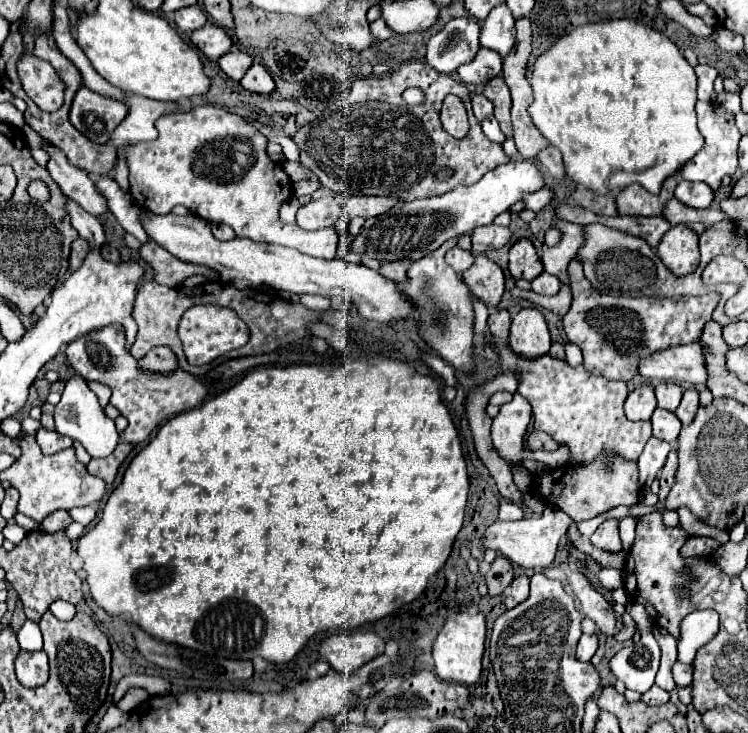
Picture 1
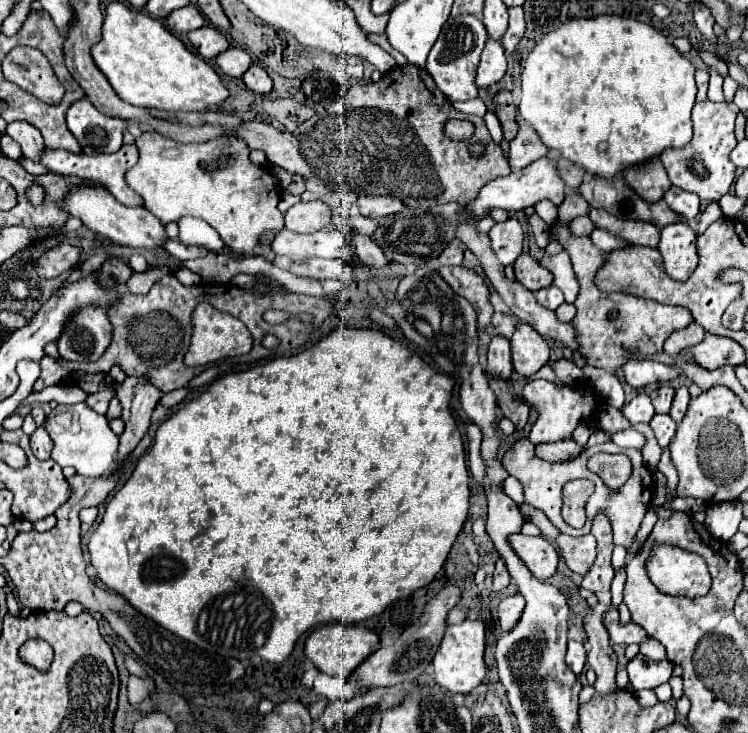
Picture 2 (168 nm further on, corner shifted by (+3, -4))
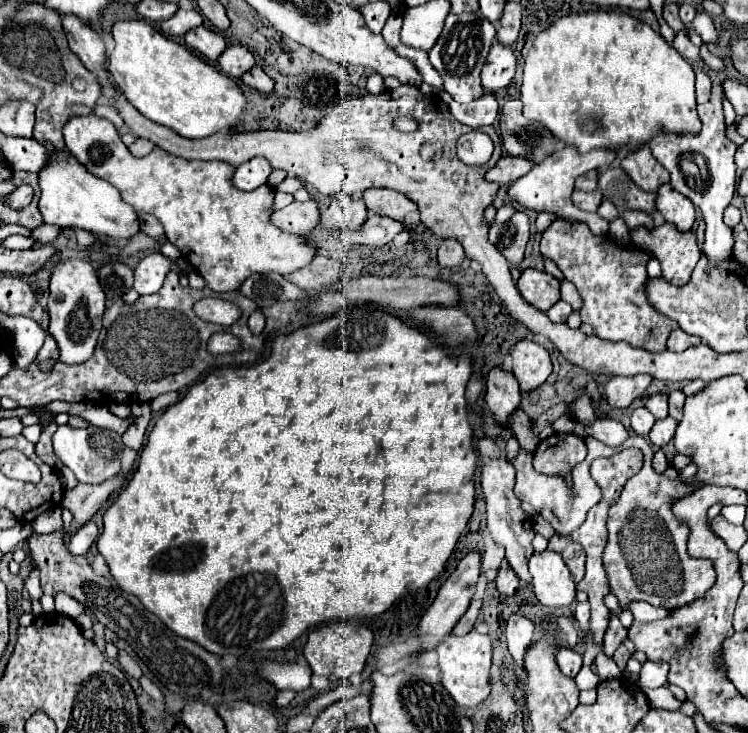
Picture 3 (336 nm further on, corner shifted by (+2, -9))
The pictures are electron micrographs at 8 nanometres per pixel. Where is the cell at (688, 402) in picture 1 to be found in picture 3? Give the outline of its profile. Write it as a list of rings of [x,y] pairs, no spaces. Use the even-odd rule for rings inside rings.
[[[671,391],[669,393],[669,415],[677,421],[683,417],[683,403],[685,403],[683,391]]]

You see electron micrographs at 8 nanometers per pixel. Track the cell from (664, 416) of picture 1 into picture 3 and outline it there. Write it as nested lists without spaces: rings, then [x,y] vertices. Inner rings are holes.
[[[673,417],[659,419],[659,421],[655,421],[653,429],[649,431],[649,441],[653,445],[657,445],[657,447],[663,447],[663,445],[667,445],[673,439],[675,429],[677,429],[677,421]]]

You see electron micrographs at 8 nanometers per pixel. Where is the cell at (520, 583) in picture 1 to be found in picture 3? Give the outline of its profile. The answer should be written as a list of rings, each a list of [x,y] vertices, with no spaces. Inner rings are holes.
[[[513,613],[507,621],[505,627],[505,635],[507,635],[507,645],[509,645],[509,653],[513,655],[515,663],[519,667],[523,667],[523,655],[525,655],[525,647],[529,647],[529,641],[533,641],[537,637],[535,625],[531,619]]]

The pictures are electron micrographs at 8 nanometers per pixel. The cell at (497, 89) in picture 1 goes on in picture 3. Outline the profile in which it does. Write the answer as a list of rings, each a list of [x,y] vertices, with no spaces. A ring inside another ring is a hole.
[[[511,99],[503,105],[499,115],[499,135],[509,155],[521,155],[533,159],[535,163],[551,155],[557,143],[545,127],[535,127],[535,123],[525,121],[519,99]]]

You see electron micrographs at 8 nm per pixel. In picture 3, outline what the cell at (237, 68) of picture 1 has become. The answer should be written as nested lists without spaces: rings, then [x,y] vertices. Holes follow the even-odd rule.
[[[231,45],[227,47],[221,57],[219,57],[219,67],[225,75],[233,77],[233,79],[241,79],[243,73],[247,73],[251,67],[255,65],[253,53],[243,47],[243,45]]]

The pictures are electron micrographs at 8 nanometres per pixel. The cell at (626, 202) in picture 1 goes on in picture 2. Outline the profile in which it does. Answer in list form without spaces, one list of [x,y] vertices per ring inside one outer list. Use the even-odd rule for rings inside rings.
[[[660,160],[648,162],[648,166],[640,166],[640,170],[624,170],[622,176],[636,190],[636,194],[648,202],[658,202],[672,186]]]

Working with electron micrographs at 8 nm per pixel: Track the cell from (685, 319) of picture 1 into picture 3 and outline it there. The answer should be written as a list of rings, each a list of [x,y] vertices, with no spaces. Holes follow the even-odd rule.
[[[555,219],[549,229],[541,235],[541,253],[557,263],[563,275],[577,287],[583,307],[581,321],[591,325],[601,339],[627,341],[633,347],[661,353],[669,333],[679,325],[657,313],[645,299],[645,279],[647,279],[647,257],[649,253],[637,247],[617,247],[609,235],[597,237],[589,231],[585,223],[569,223],[565,219]]]

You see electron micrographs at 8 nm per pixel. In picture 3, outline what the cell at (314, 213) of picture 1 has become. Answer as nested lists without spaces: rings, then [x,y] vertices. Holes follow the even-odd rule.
[[[293,201],[291,205],[275,211],[271,215],[271,221],[285,233],[293,233],[293,235],[309,235],[321,221],[321,213],[319,213],[319,205],[317,201]]]

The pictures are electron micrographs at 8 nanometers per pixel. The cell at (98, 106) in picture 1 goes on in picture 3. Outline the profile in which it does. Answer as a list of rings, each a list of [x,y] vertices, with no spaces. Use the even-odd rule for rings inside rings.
[[[85,115],[85,117],[71,117],[63,127],[63,137],[69,153],[87,167],[93,175],[111,181],[113,187],[119,189],[125,203],[129,203],[135,211],[145,211],[155,215],[163,227],[167,239],[183,253],[183,257],[199,271],[207,287],[213,291],[233,291],[237,289],[247,277],[253,273],[279,273],[287,275],[309,265],[311,259],[317,255],[311,243],[307,243],[303,237],[283,233],[279,227],[271,223],[273,215],[273,189],[269,185],[261,185],[253,191],[241,191],[231,183],[231,177],[235,173],[235,167],[225,161],[201,161],[201,159],[183,159],[177,155],[171,155],[163,151],[161,147],[155,147],[147,157],[133,157],[127,147],[123,145],[119,133],[111,129],[111,121],[97,117],[97,115]],[[101,147],[105,155],[101,159],[91,157],[91,149]]]

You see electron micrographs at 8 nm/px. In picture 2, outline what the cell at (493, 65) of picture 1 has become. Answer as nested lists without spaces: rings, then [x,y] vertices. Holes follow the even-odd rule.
[[[488,40],[486,48],[482,52],[480,64],[478,64],[478,72],[476,72],[476,86],[478,88],[486,88],[492,86],[496,82],[502,80],[502,76],[506,74],[506,52],[504,46],[496,40]]]

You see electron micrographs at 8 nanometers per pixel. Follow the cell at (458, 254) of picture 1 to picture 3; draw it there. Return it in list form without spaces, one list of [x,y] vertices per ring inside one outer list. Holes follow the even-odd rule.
[[[445,239],[439,245],[437,259],[439,259],[441,267],[459,267],[463,263],[463,259],[465,259],[465,251],[463,251],[461,243],[457,243],[453,239]]]

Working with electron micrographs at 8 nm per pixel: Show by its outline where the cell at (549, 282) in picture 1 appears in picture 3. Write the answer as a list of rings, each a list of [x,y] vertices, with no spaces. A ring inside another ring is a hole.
[[[557,301],[549,311],[547,311],[547,317],[553,321],[553,323],[563,323],[563,321],[567,321],[567,317],[569,317],[569,313],[573,311],[573,307],[569,305],[569,303],[565,303],[565,301]]]

